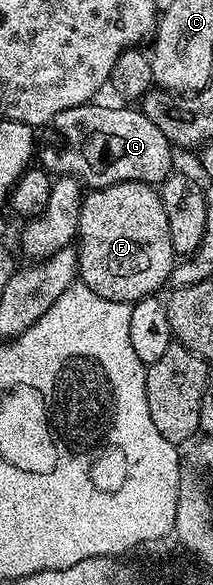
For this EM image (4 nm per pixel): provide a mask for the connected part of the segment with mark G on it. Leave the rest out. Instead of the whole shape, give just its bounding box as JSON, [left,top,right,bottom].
[39,102,173,189]

